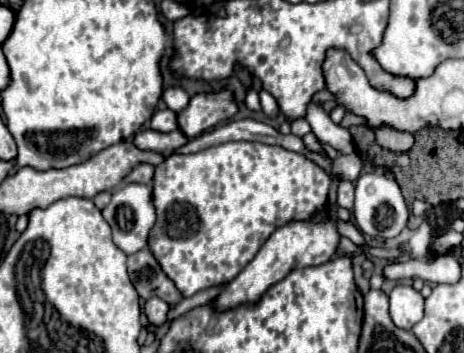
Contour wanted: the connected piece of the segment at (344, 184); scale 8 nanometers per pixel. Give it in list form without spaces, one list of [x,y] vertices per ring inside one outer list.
[[[339,178],[339,184],[337,184],[337,206],[353,210],[353,200],[355,200],[353,182],[349,182],[345,178]]]

